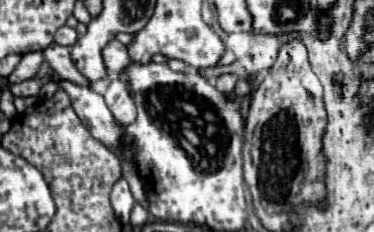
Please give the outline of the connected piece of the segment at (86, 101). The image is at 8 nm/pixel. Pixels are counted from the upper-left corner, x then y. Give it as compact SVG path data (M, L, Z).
M60 80L58 86L70 96L72 108L86 128L92 128L92 136L108 148L120 148L120 136L124 128L114 122L104 98L90 86L80 86L70 80Z

